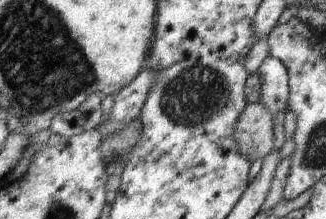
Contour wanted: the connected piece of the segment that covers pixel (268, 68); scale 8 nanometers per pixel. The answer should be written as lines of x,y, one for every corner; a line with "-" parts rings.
268,55
257,72
262,80
260,102
275,118
288,102
290,86
287,67
278,58

